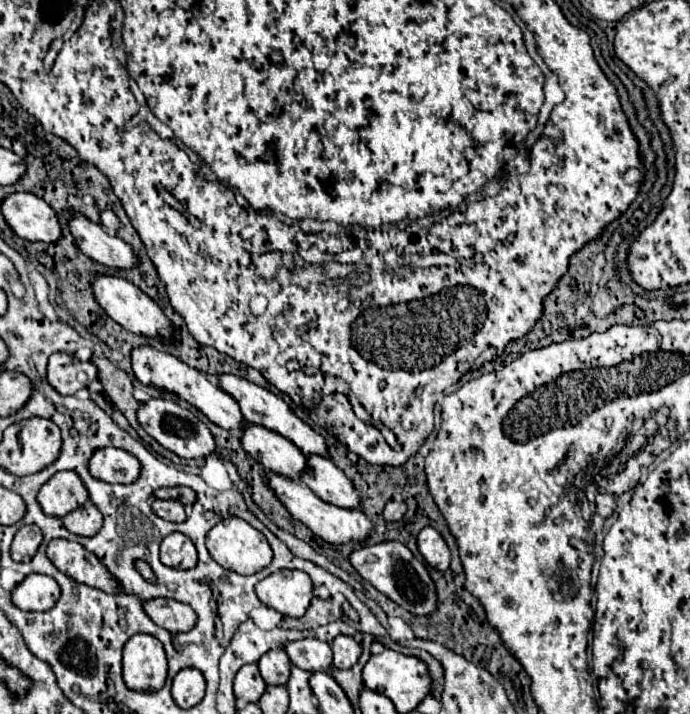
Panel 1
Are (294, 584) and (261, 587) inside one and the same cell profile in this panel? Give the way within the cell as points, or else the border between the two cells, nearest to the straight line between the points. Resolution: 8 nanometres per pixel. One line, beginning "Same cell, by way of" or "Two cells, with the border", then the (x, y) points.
Same cell, by way of (277, 589)

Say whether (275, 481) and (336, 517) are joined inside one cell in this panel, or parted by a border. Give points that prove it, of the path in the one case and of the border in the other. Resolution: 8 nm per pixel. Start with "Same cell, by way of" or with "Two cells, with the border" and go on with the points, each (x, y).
Same cell, by way of (305, 500)

